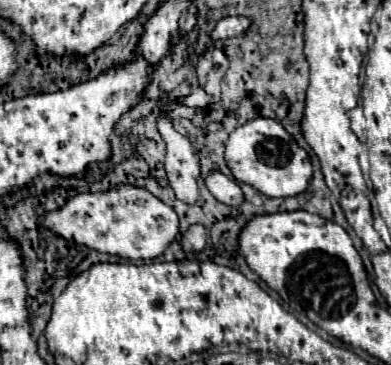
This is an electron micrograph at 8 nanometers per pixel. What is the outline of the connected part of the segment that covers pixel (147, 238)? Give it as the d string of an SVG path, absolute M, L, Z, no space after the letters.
M115 186L109 192L85 192L69 198L61 210L49 212L43 226L75 244L129 260L151 260L161 256L179 234L179 218L145 188Z

